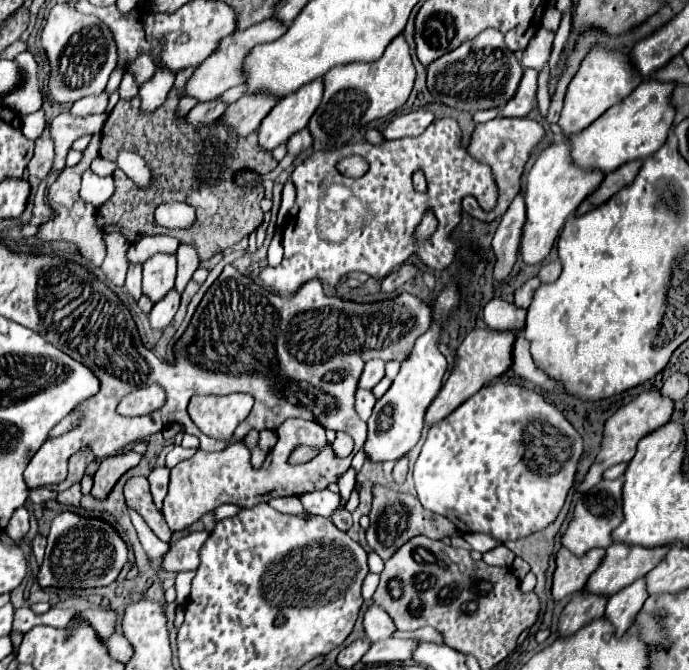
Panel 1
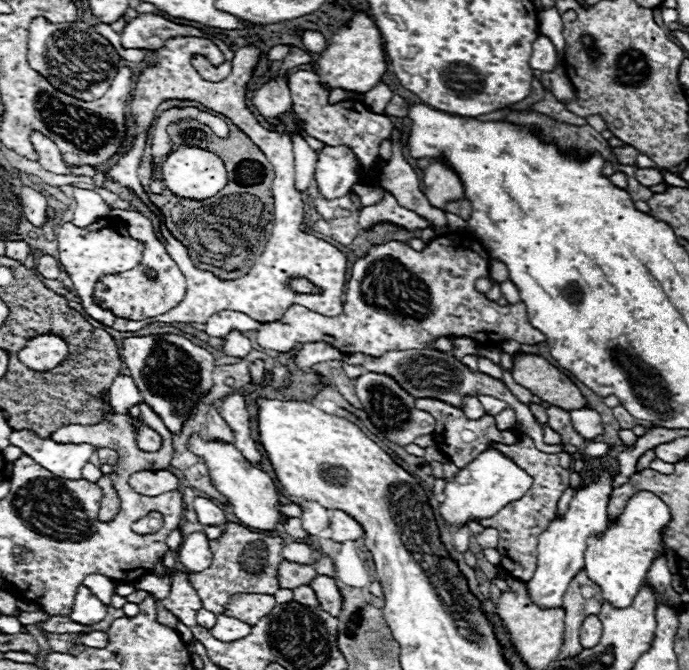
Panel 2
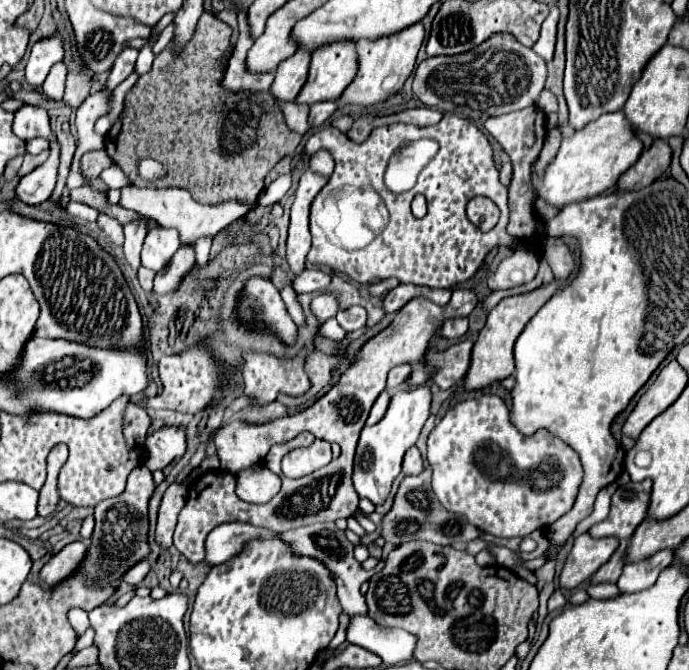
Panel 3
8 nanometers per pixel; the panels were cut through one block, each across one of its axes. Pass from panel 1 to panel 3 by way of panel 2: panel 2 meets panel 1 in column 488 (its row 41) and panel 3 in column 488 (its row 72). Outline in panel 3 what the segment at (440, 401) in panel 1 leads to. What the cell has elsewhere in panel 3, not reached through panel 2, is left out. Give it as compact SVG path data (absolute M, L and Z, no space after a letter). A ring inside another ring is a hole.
M552 280L544 286L540 286L538 290L532 290L532 292L526 292L526 294L520 294L520 296L510 296L510 298L504 298L490 314L488 314L488 320L484 324L484 328L480 330L478 334L478 340L474 344L474 350L472 350L472 364L470 364L470 370L464 378L464 384L468 390L478 390L478 388L484 388L492 382L500 382L508 376L514 374L514 342L516 338L520 336L520 332L524 330L524 326L530 322L530 318L540 310L542 304L546 304L560 288L562 284L558 280Z

